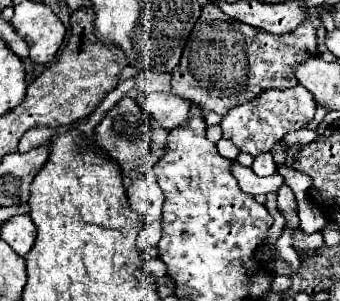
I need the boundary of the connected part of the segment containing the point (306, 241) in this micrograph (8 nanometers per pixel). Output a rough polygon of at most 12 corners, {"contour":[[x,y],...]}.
{"contour":[[294,232],[294,248],[298,254],[310,254],[322,246],[322,232],[306,236]]}

